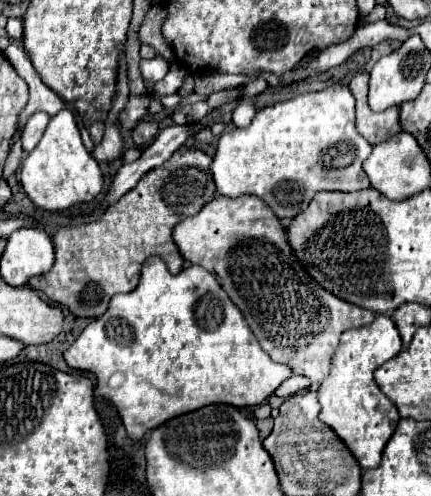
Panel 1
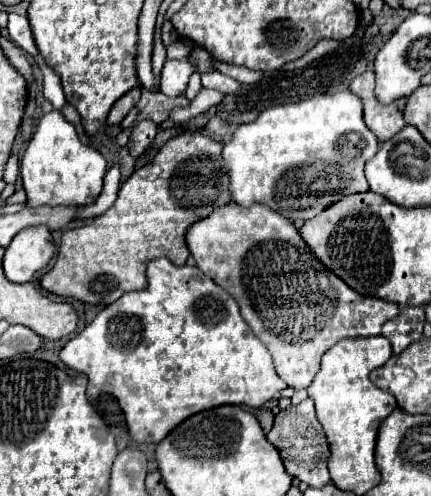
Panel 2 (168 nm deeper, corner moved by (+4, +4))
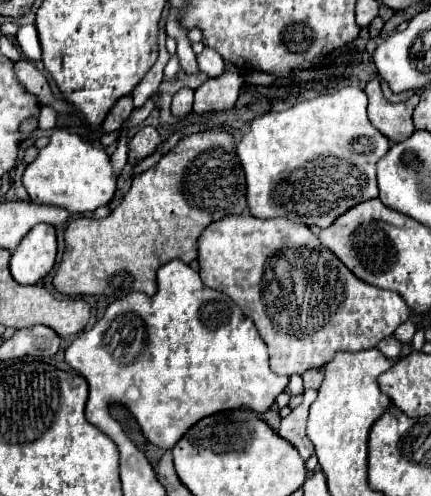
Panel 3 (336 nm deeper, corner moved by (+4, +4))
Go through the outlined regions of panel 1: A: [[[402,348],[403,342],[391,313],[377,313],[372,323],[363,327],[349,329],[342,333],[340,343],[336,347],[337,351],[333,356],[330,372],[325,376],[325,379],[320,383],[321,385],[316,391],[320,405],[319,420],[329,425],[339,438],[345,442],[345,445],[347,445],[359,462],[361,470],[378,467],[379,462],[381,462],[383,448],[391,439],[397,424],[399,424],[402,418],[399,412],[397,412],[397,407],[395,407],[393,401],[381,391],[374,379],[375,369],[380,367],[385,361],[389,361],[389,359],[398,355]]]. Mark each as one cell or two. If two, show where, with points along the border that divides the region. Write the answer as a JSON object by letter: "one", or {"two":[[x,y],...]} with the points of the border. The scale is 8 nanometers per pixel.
{"A":"one"}

